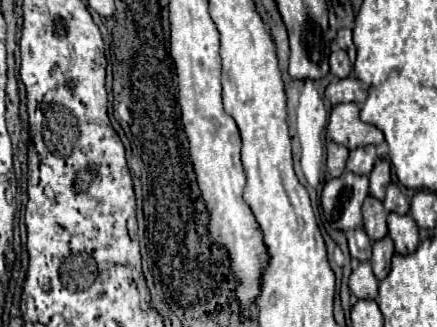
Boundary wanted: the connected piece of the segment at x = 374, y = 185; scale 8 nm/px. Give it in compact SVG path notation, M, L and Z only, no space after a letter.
M377 160L371 174L369 174L369 194L377 200L383 200L385 198L385 190L391 182L391 166L387 160Z

